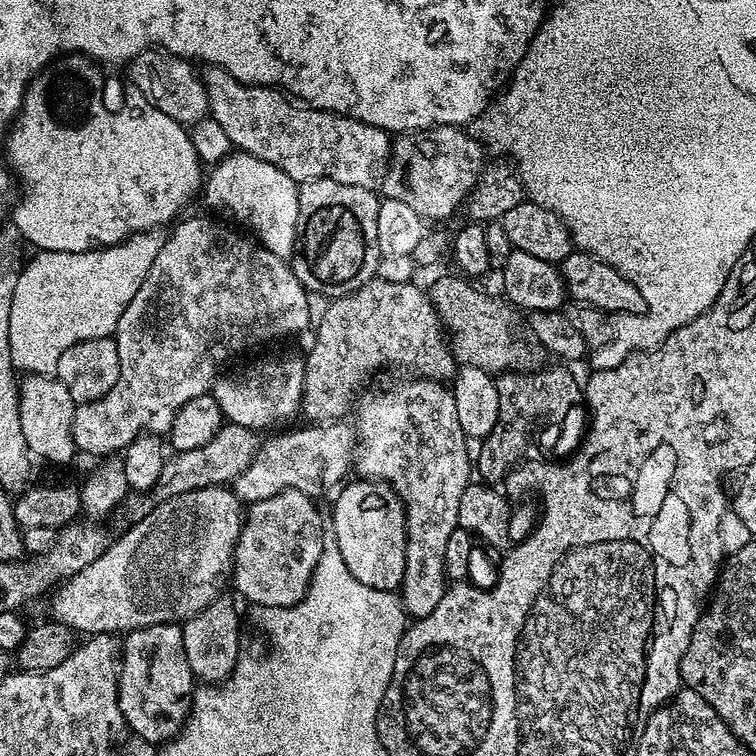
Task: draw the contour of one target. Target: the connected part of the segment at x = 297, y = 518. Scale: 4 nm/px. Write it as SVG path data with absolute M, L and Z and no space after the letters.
M285 488L251 505L252 521L243 525L230 578L236 582L237 590L250 603L260 604L261 609L294 606L312 585L312 571L318 566L326 539L325 517L320 517L312 500L315 499L307 492Z

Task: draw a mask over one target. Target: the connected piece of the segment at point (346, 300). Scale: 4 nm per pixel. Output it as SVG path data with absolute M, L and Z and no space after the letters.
M373 278L358 290L337 296L316 328L316 341L304 360L302 416L308 422L336 422L348 412L352 395L371 372L387 364L416 364L420 374L448 382L458 372L445 329L432 305L432 297L416 282L399 284Z

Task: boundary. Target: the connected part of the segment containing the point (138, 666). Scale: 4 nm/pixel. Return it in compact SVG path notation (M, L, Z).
M179 623L134 628L122 640L120 709L127 727L157 746L180 735L194 692L192 667L184 649L184 630Z

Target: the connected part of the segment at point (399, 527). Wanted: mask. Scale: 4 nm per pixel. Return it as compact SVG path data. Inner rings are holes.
M362 478L356 483L358 484L345 483L339 489L340 497L336 500L336 510L332 520L330 516L331 529L333 526L336 530L334 533L336 545L346 566L350 566L350 572L354 574L354 578L358 578L358 582L383 592L396 592L403 585L404 575L408 569L408 524L403 499L383 482Z

